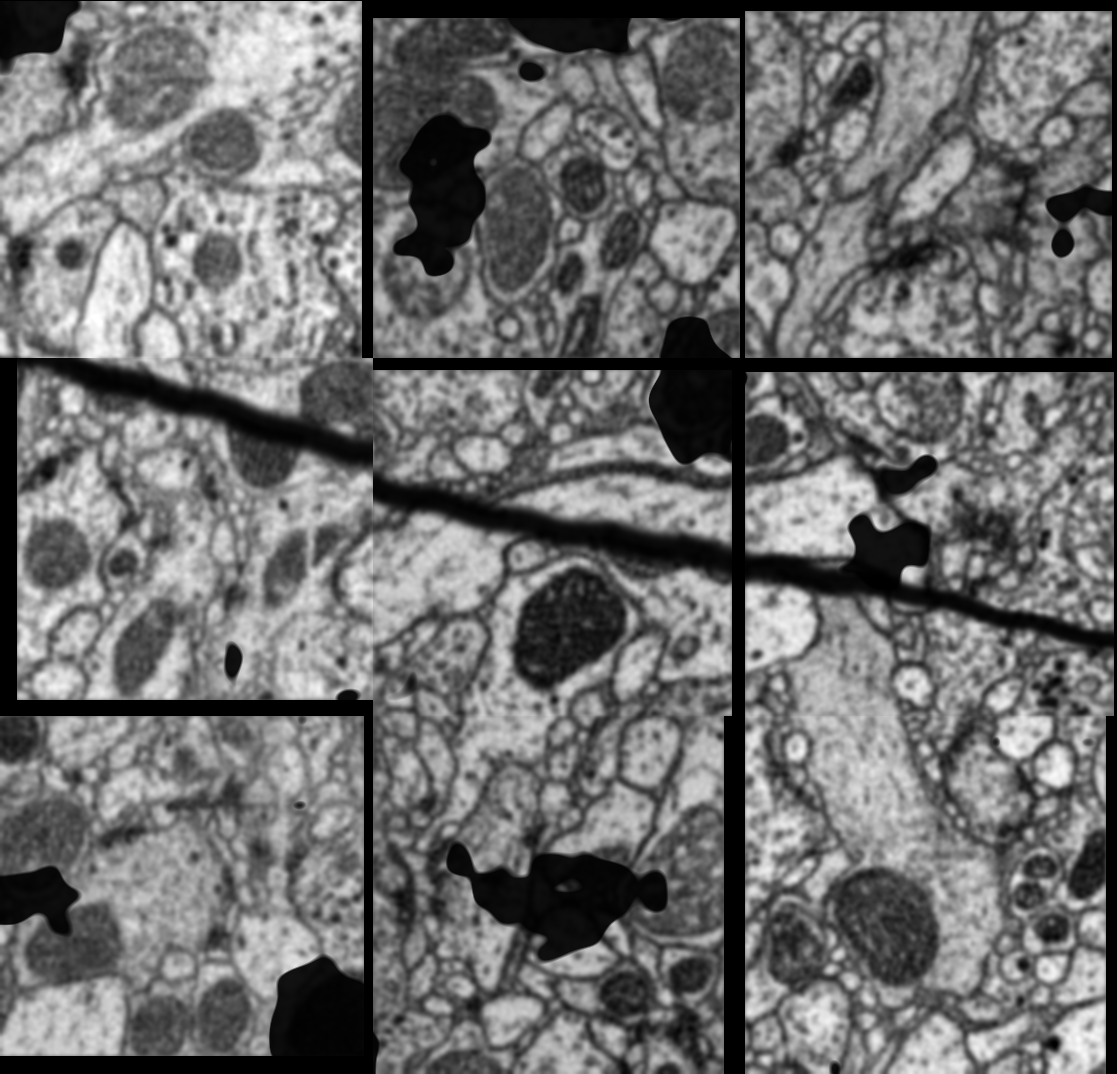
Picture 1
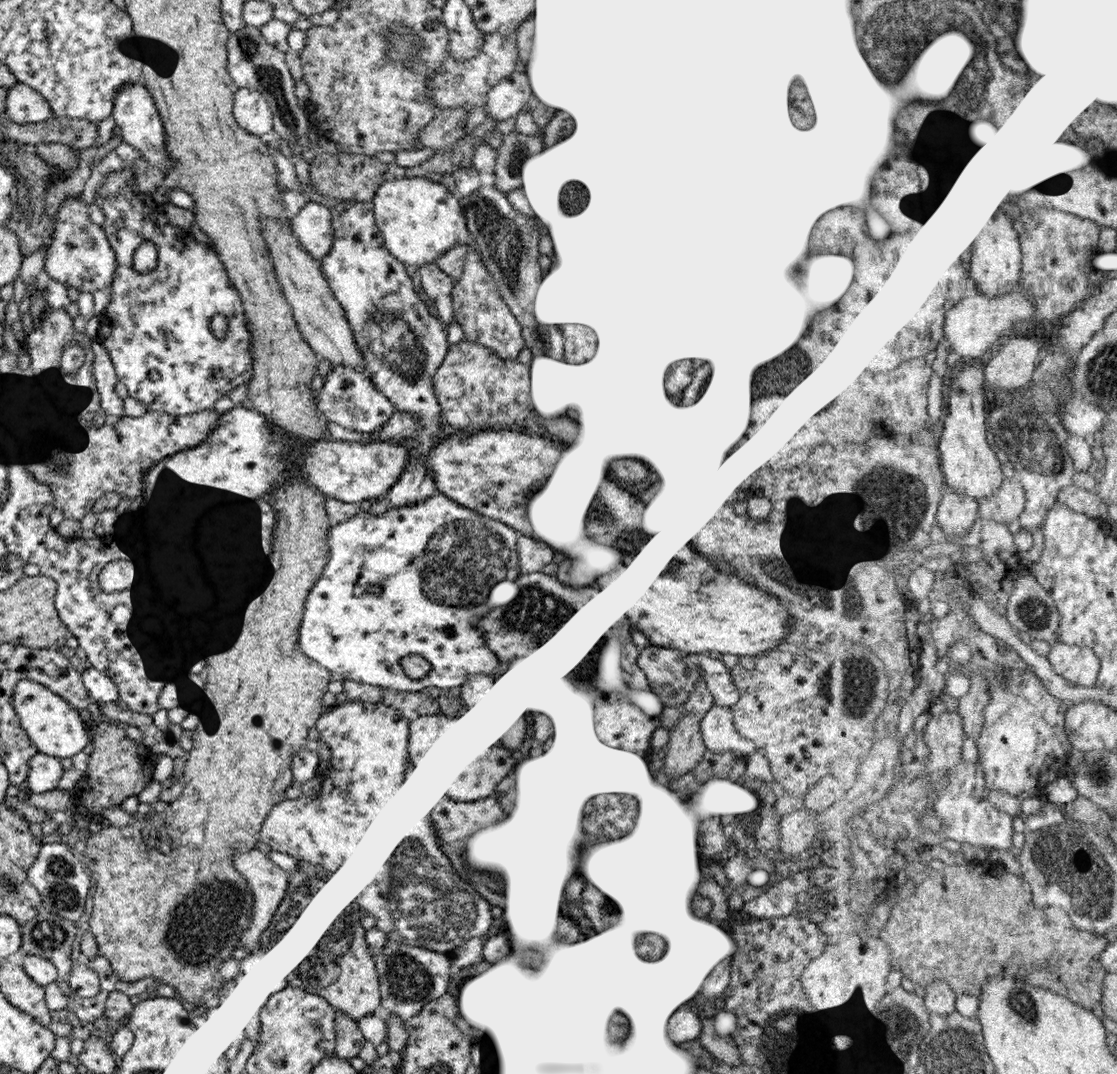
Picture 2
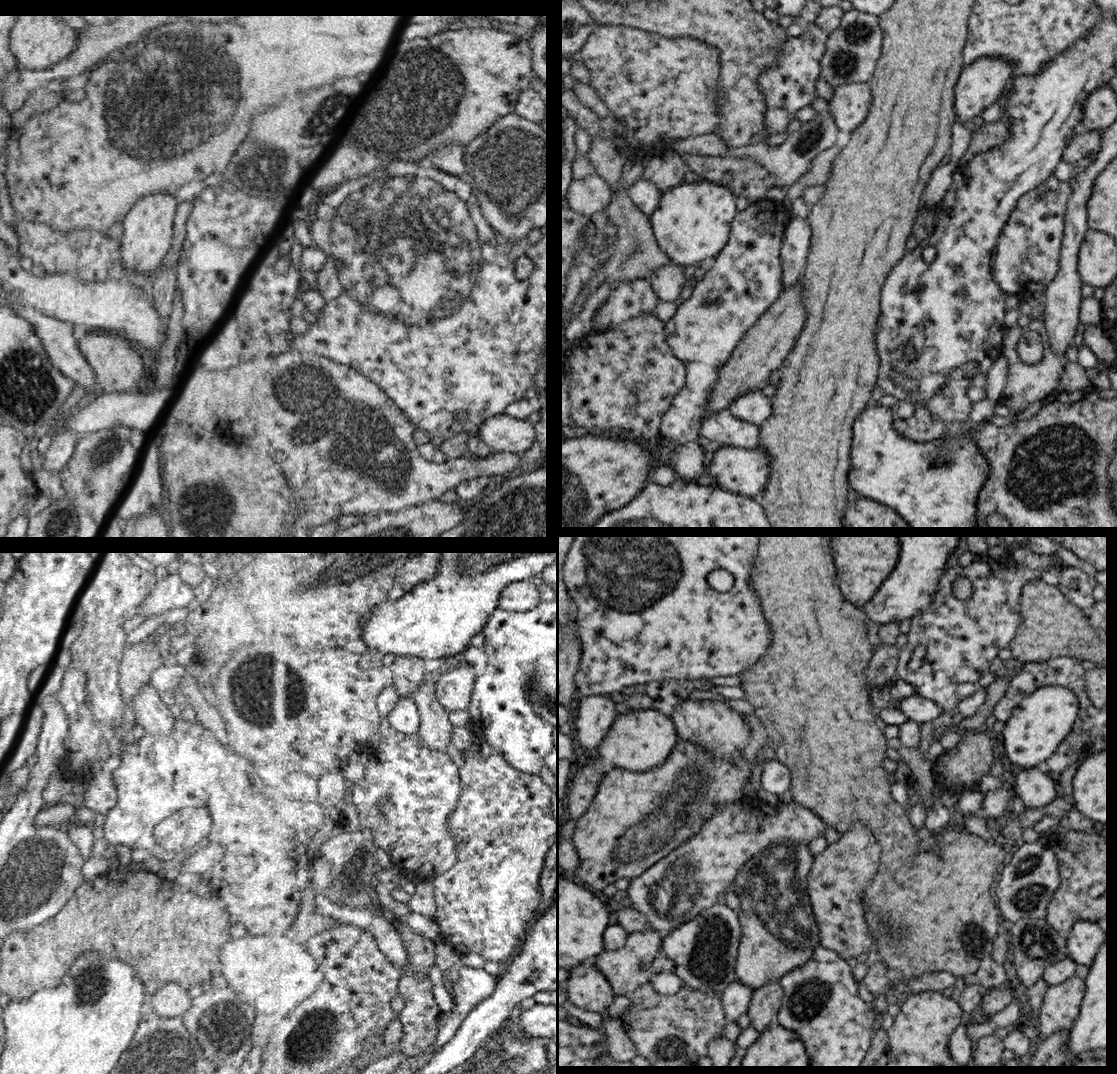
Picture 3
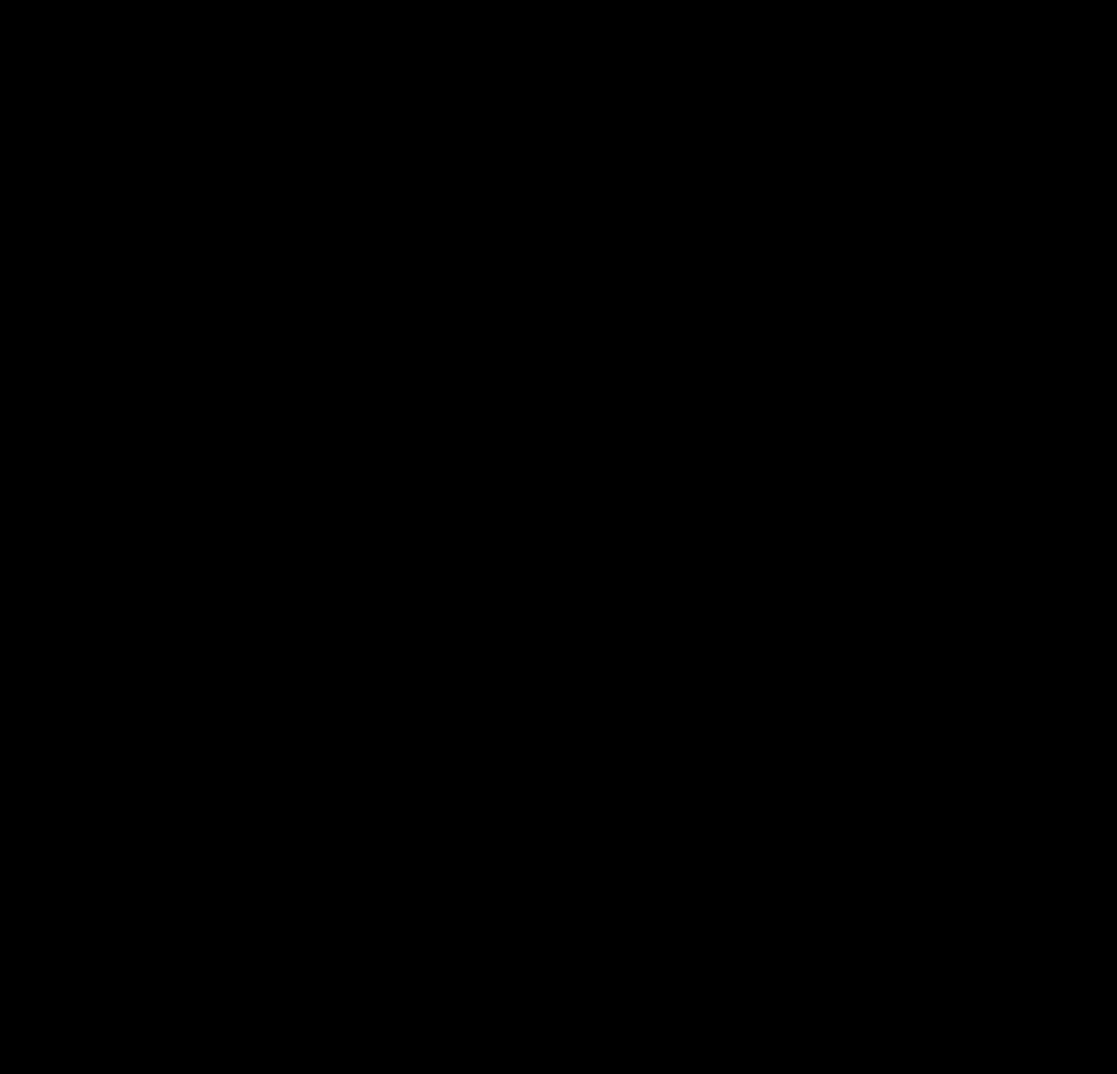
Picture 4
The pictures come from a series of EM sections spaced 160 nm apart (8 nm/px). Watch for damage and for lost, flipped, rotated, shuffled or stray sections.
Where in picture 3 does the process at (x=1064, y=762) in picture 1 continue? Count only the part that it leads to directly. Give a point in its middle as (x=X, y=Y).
(x=1036, y=789)

